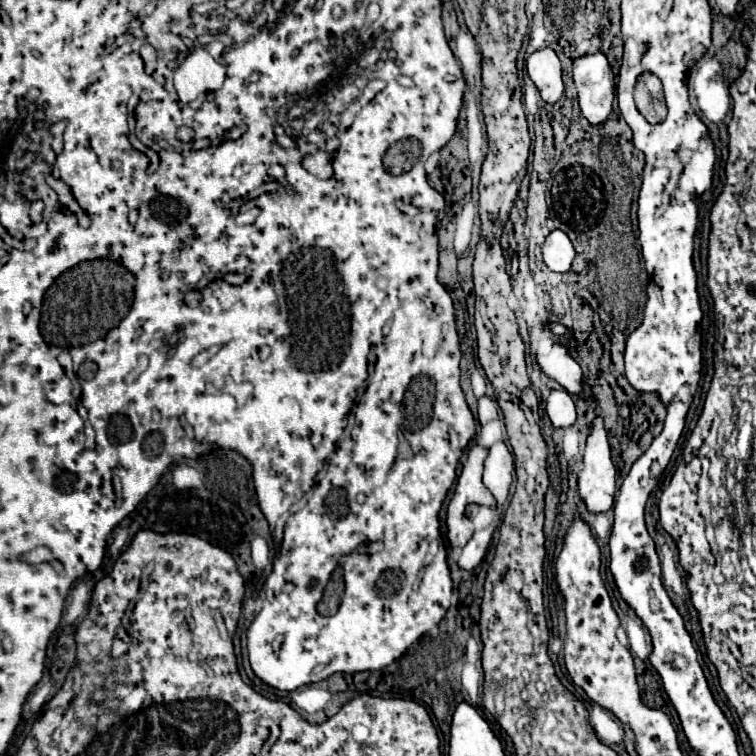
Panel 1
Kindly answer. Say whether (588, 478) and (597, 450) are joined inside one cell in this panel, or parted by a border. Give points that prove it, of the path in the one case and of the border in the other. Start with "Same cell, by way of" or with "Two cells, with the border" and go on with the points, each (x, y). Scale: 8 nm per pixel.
Same cell, by way of (598, 467)

